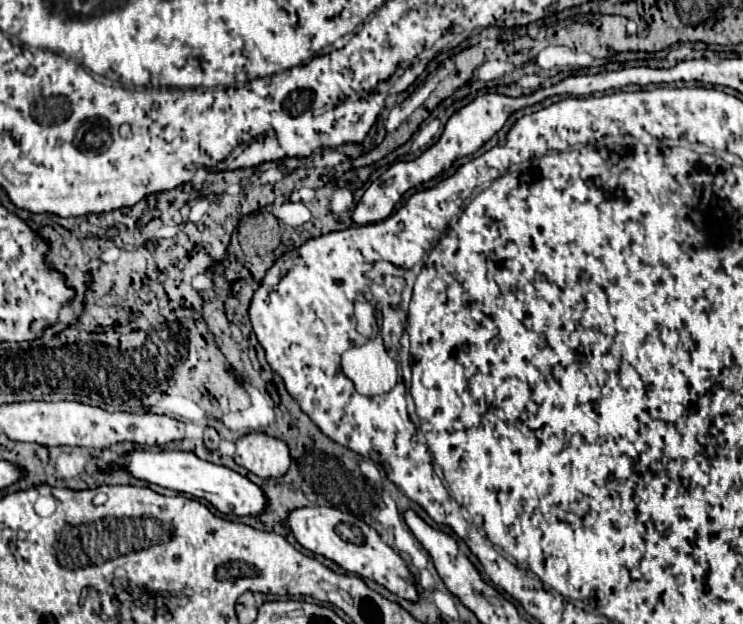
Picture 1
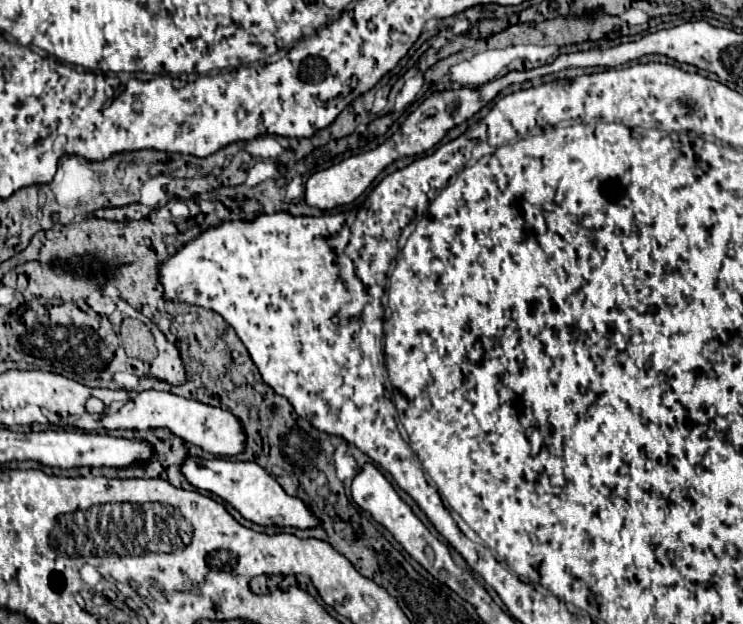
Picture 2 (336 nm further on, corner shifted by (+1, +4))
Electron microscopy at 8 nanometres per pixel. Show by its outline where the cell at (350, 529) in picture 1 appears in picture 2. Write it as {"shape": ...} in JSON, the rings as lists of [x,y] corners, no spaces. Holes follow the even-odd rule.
{"shape":[[[187,457],[181,465],[181,473],[189,485],[201,491],[211,491],[229,505],[233,505],[247,521],[257,525],[279,525],[279,527],[297,527],[309,529],[319,523],[319,519],[307,509],[307,505],[287,495],[281,485],[257,463],[253,461],[229,461],[229,459],[201,459]]]}

